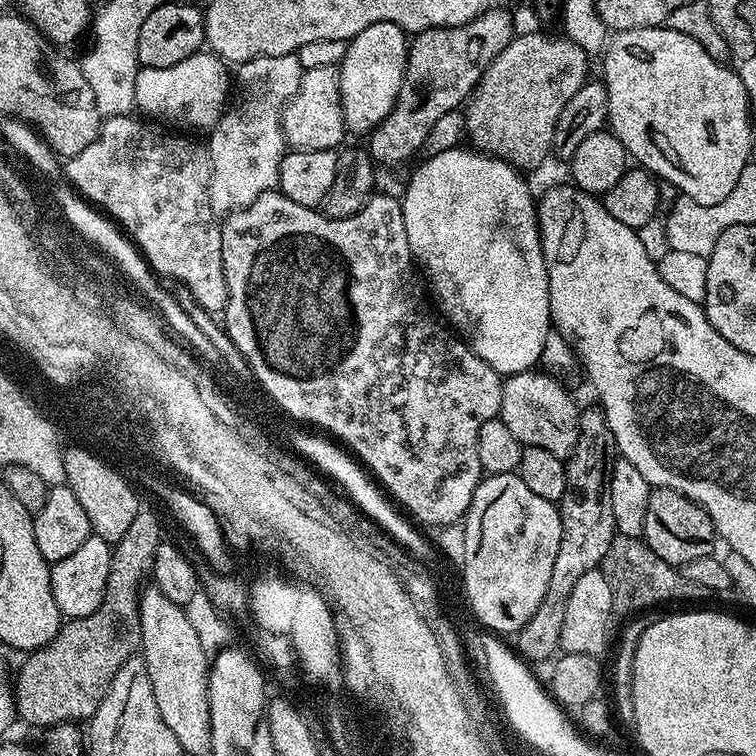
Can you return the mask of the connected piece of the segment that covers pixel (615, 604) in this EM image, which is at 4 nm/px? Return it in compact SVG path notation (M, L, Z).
M617 535L600 567L610 584L612 613L625 619L642 611L657 607L670 600L706 600L713 597L708 586L701 586L684 578L673 564L658 558L641 537Z

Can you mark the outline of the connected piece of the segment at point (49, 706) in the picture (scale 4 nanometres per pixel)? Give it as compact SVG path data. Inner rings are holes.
M141 510L134 514L134 522L126 529L126 534L112 549L110 562L110 578L106 578L106 594L102 598L102 606L94 610L94 614L83 616L80 620L69 619L61 623L58 634L45 648L38 648L27 657L28 660L20 668L20 673L13 679L13 700L17 717L34 726L49 728L55 724L91 721L98 710L102 698L110 690L110 682L114 682L114 674L122 670L122 662L140 652L140 594L142 585L151 577L154 566L154 554L162 543L160 536L160 520L154 513Z

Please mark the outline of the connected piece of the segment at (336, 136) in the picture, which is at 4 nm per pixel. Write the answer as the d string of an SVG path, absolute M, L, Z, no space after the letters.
M318 67L304 71L298 92L284 105L283 126L285 143L294 150L337 149L346 136L344 115L340 104L340 80L336 68Z

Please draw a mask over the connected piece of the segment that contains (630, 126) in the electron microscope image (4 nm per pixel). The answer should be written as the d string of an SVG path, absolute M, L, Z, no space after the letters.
M661 26L658 28L635 28L625 32L615 33L611 37L610 43L603 49L602 58L604 58L604 77L602 83L608 92L608 118L607 127L615 136L620 139L622 146L628 152L629 157L639 167L645 168L653 176L659 178L665 185L673 184L679 195L694 198L702 206L714 206L718 202L729 199L736 187L739 189L740 175L744 172L744 167L748 164L748 159L752 156L752 116L753 113L748 107L748 95L746 86L738 78L738 74L721 61L710 58L694 38L686 38L686 34L678 34L678 30Z

